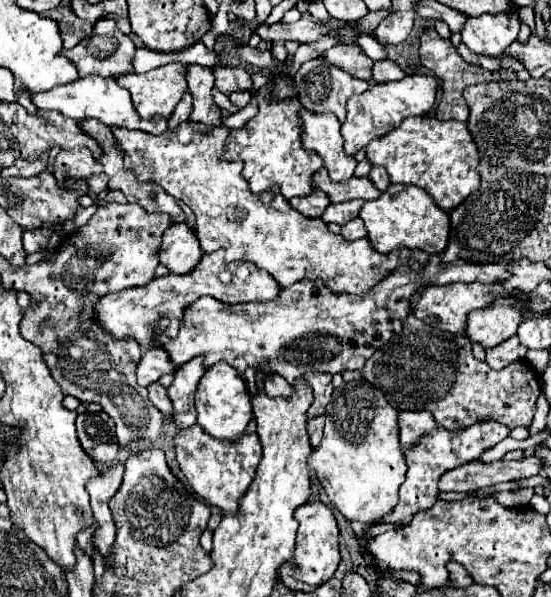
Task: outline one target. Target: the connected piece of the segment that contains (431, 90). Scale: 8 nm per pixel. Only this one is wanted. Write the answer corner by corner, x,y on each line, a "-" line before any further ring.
406,76
398,82
388,84
372,84
364,94
352,96
348,100
348,116
340,128
344,136
344,152
348,156
354,156
358,150
362,150
370,140
380,138
394,130
396,124
400,124
408,116
424,116
430,112
430,108
436,102
436,88
438,82
432,76

